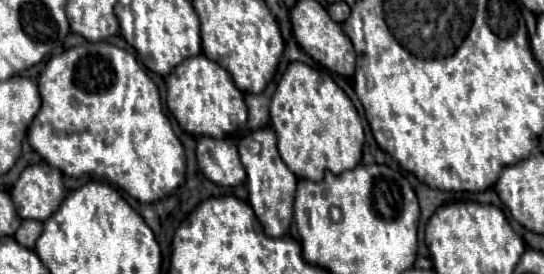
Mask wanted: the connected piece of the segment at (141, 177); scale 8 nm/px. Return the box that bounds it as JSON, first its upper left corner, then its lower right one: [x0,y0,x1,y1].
[28,42,185,202]

